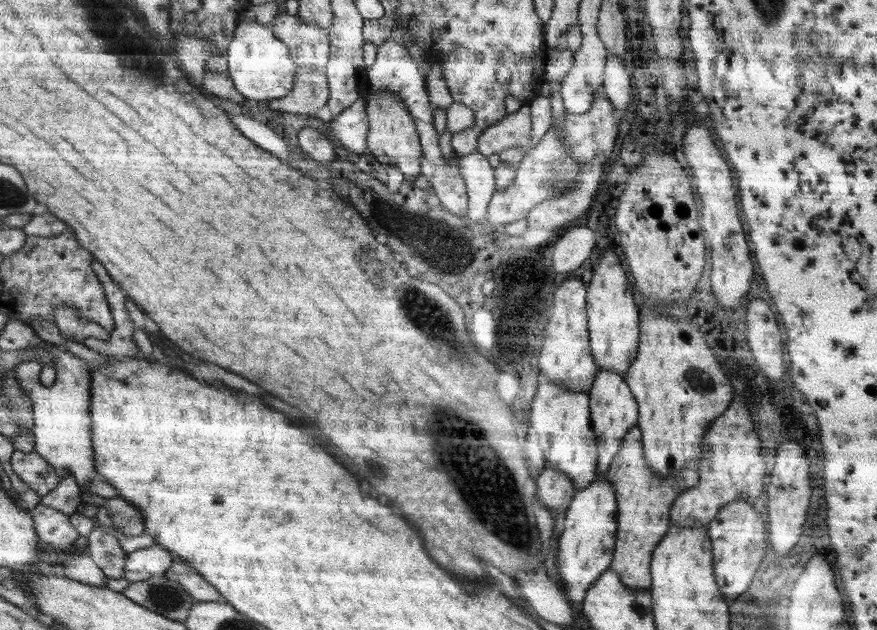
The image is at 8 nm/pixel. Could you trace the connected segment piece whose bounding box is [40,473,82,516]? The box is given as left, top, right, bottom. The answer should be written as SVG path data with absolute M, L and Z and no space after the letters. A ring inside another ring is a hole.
M70 473L62 478L54 490L46 496L41 496L40 503L70 516L78 510L78 506L82 503L81 493L82 490L77 485L75 476Z

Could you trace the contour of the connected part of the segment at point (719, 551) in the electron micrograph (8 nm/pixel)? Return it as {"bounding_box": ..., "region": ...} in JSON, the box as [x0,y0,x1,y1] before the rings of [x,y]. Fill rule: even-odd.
{"bounding_box":[706,499,769,605],"region":[[[738,499],[720,508],[706,531],[713,546],[715,579],[730,605],[737,596],[752,587],[753,576],[769,550],[766,521],[763,515],[754,510],[753,504]]]}

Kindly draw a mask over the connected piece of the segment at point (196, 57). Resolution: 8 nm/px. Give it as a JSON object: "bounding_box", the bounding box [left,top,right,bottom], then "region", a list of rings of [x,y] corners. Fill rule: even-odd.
{"bounding_box":[171,30,216,87],"region":[[[171,30],[173,38],[175,38],[175,49],[177,58],[182,64],[182,70],[188,72],[188,80],[195,87],[202,86],[203,77],[205,76],[205,62],[210,56],[216,55],[216,52],[211,51],[211,42],[209,38],[198,38],[189,34],[176,32]]]}

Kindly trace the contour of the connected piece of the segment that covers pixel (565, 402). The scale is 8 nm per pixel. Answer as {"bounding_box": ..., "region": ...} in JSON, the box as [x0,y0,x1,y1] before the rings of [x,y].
{"bounding_box":[532,373,597,488],"region":[[[544,373],[538,378],[538,394],[532,404],[532,428],[538,430],[538,442],[550,468],[560,470],[570,477],[574,488],[587,487],[596,477],[597,440],[591,427],[589,393],[572,392],[552,382]]]}

